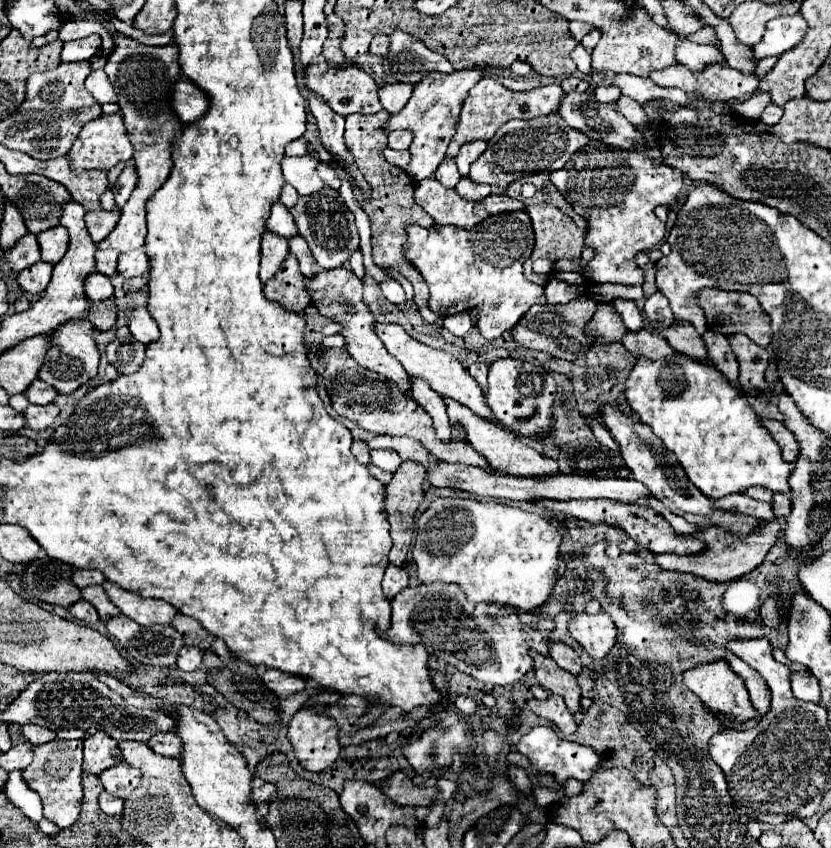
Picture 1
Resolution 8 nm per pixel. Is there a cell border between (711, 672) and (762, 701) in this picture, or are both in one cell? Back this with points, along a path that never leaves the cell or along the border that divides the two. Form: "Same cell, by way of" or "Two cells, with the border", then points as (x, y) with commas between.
Two cells, with the border (724, 659), (729, 662), (731, 669), (744, 679), (751, 703), (758, 713), (756, 718)

